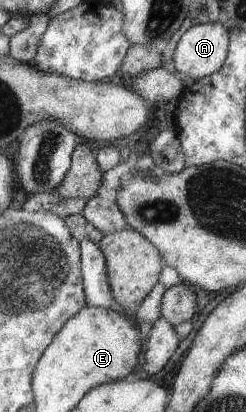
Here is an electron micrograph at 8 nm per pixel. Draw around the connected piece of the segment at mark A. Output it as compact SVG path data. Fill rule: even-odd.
M203 23L190 28L177 43L173 53L175 70L181 76L195 78L201 82L205 77L218 73L226 64L230 53L230 31L226 23Z

